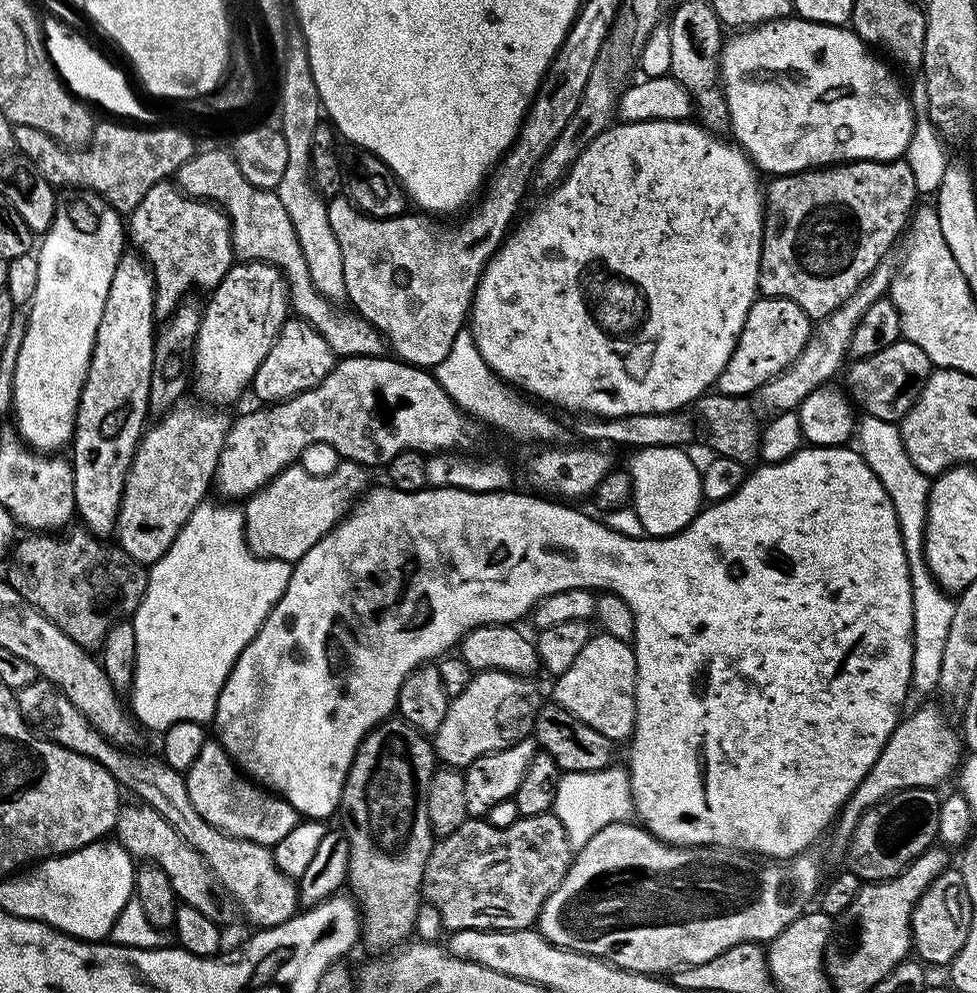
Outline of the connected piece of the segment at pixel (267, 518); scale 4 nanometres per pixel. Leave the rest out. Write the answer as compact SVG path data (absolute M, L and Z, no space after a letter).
M341 459L334 472L326 477L308 474L301 466L289 466L281 470L269 484L263 484L247 497L245 504L248 505L243 505L245 540L249 544L249 550L266 559L289 562L301 560L306 550L310 550L310 546L314 546L327 532L331 532L348 515L361 495L369 491L370 483L368 484L368 476L364 472L367 472L365 465L346 459Z

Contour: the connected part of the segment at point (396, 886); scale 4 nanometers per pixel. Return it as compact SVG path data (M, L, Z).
M389 718L371 728L362 738L362 742L356 747L356 753L352 759L350 770L346 774L346 782L342 790L342 798L338 809L338 820L341 820L342 831L349 842L349 864L347 885L353 894L360 900L362 908L362 918L360 917L360 940L361 943L372 950L374 954L382 954L386 951L399 947L413 935L414 920L417 917L418 906L422 902L424 871L426 862L432 853L434 836L448 836L454 830L458 830L462 822L468 819L469 814L466 808L466 797L464 791L465 778L461 771L442 766L438 768L438 761L434 751L434 744L425 733L419 732L414 726L410 726L406 721L399 718Z

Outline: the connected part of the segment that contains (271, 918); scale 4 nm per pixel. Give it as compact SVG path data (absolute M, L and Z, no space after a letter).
M39 678L19 689L16 692L16 701L20 707L22 718L40 739L48 740L51 744L57 744L66 750L74 750L78 754L98 762L115 778L117 784L123 786L127 791L129 788L136 795L133 797L139 798L154 810L158 810L158 814L162 814L162 818L166 818L166 822L170 822L170 826L174 826L174 830L178 830L178 834L182 834L182 838L186 838L186 842L190 842L190 846L194 846L194 850L198 850L198 854L202 854L202 858L210 866L210 870L215 874L221 886L224 887L225 892L232 897L242 916L244 912L245 918L250 923L256 924L252 926L257 929L273 928L279 924L284 924L297 915L298 909L301 907L297 881L288 877L282 870L278 870L278 866L272 857L271 847L258 842L250 842L246 838L231 836L214 826L210 826L210 822L206 822L206 818L202 818L202 814L198 814L198 810L194 810L194 802L190 802L190 794L186 790L185 773L183 771L176 771L171 768L163 758L159 758L157 755L138 756L142 754L117 748L87 721L87 718L79 712L78 707L74 706L73 702L68 700L59 686L46 679Z

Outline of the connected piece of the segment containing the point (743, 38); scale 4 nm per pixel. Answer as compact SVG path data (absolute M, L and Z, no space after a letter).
M787 18L759 24L747 30L737 31L732 36L729 35L724 41L724 49L720 52L720 82L732 115L730 132L731 135L736 135L733 136L735 143L743 148L749 160L761 173L772 172L773 177L788 176L791 172L807 172L814 168L835 166L853 160L901 159L910 146L911 136L914 134L916 112L913 111L909 93L905 89L904 92L900 89L899 82L892 77L891 70L883 62L885 63L871 47L866 46L863 40L859 40L848 26L835 28L829 24L815 24L809 20Z

